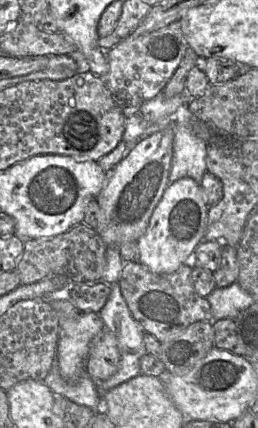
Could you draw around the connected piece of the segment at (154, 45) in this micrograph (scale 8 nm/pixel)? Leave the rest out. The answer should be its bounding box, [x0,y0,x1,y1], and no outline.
[100,22,188,118]

